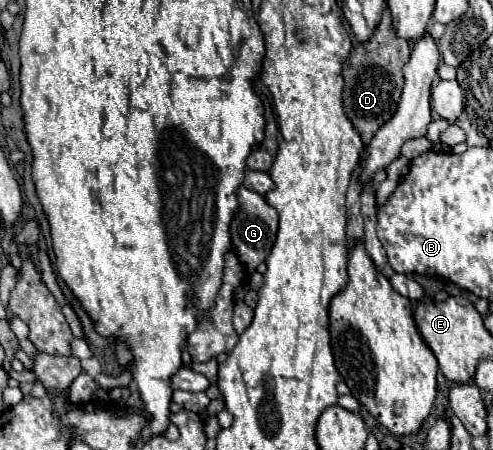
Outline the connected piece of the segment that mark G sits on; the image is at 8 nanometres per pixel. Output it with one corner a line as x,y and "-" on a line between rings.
240,186
236,190
236,196
238,196
238,202
240,202
240,208
230,222
232,248
246,268
256,270
266,260
266,256
270,254
270,250
274,246
276,230
278,230
278,212
266,202
264,196
260,196
254,190
246,190
244,186

